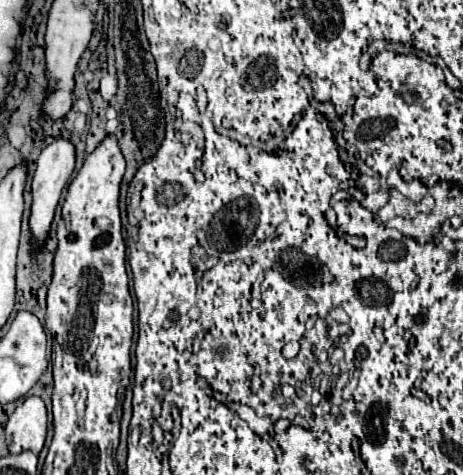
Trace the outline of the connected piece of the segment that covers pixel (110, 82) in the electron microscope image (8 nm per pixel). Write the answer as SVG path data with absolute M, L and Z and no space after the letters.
M106 74L106 76L100 80L100 94L102 94L104 100L110 102L110 98L116 94L116 76Z

